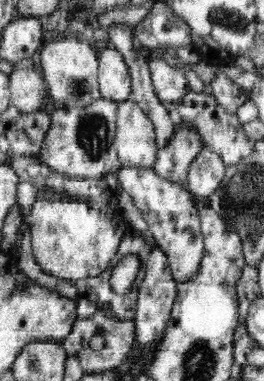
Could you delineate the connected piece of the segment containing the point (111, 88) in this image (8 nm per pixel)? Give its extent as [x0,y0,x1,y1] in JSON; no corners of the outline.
[98,46,132,103]

